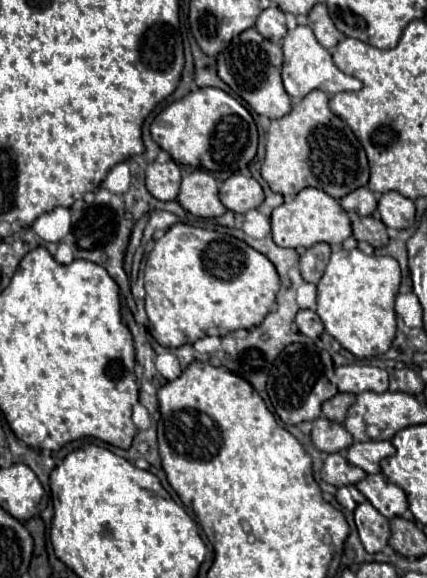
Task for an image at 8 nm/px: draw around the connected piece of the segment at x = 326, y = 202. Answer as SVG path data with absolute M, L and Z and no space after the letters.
M304 188L296 194L292 202L278 206L272 212L272 238L282 248L310 248L318 242L326 244L342 244L350 234L350 218L338 204L338 200L330 198L326 192L318 188Z

